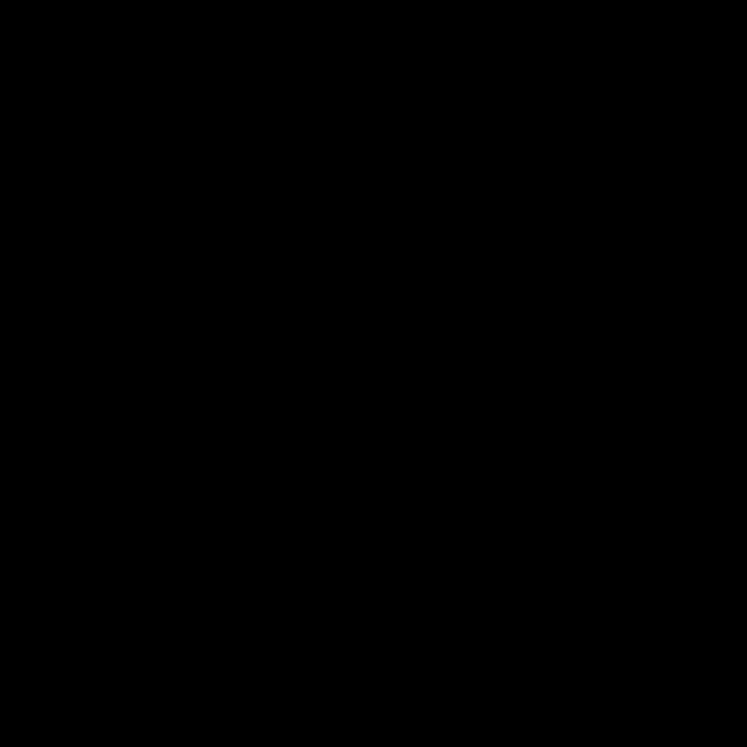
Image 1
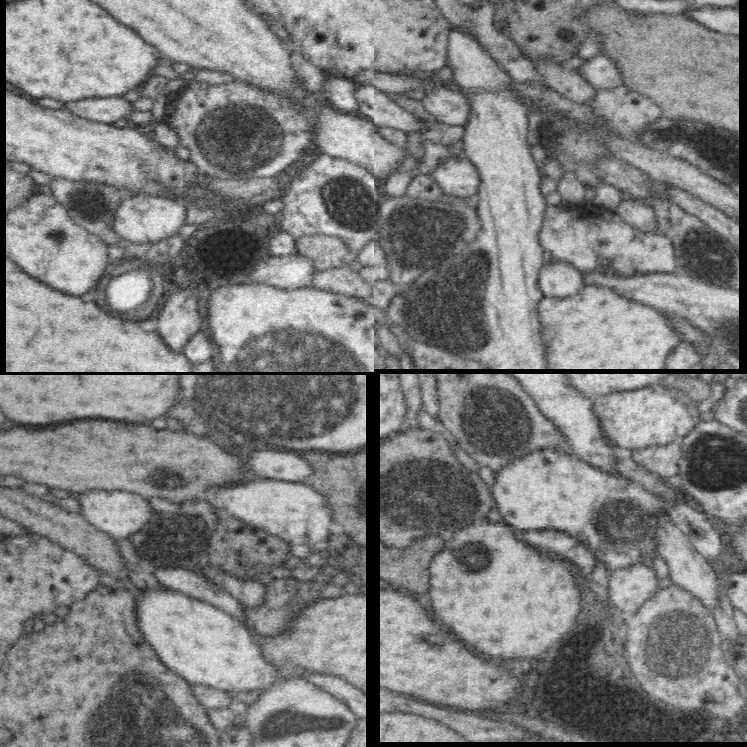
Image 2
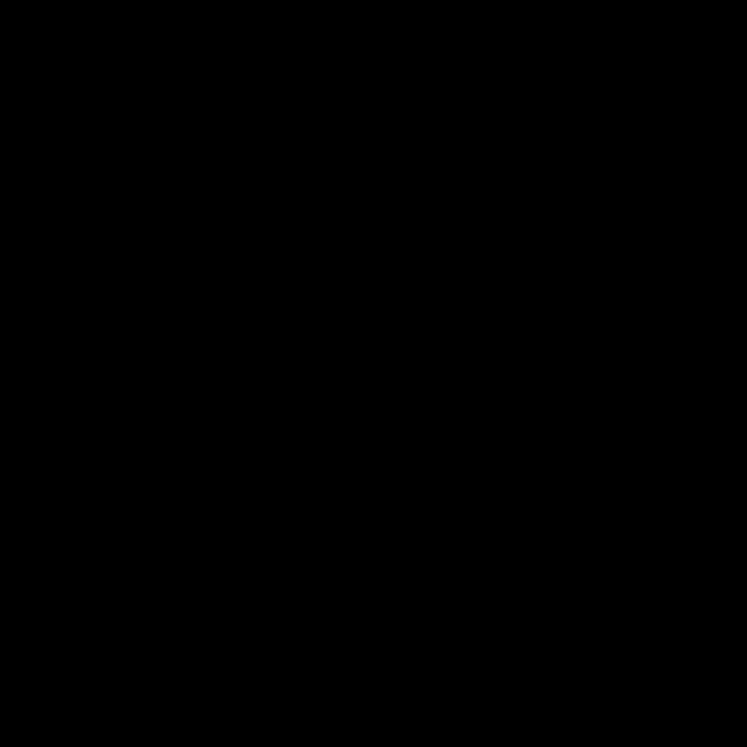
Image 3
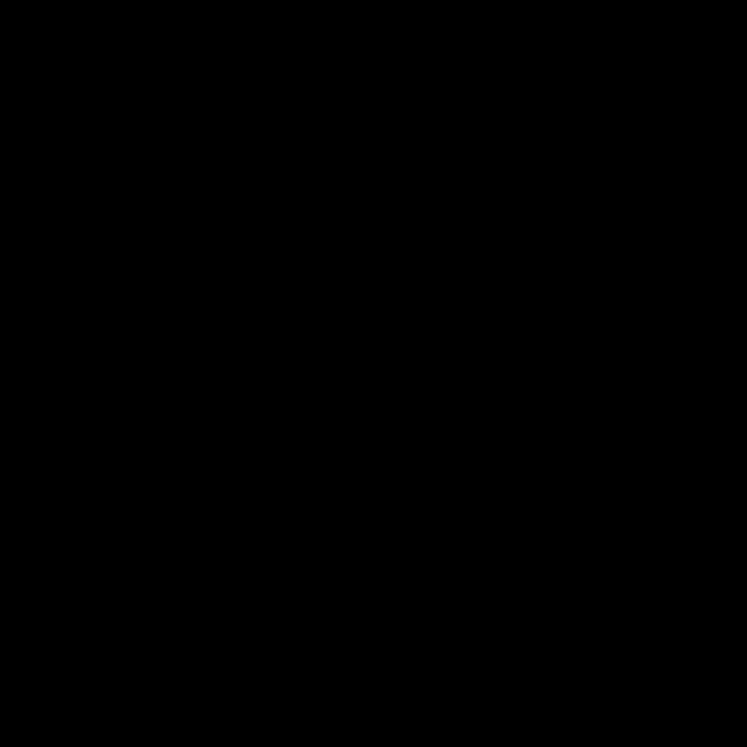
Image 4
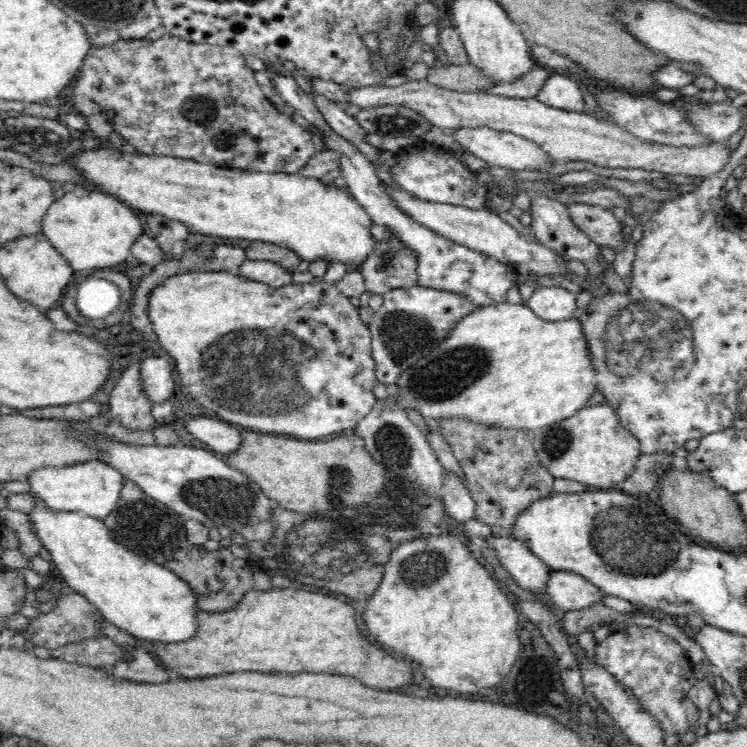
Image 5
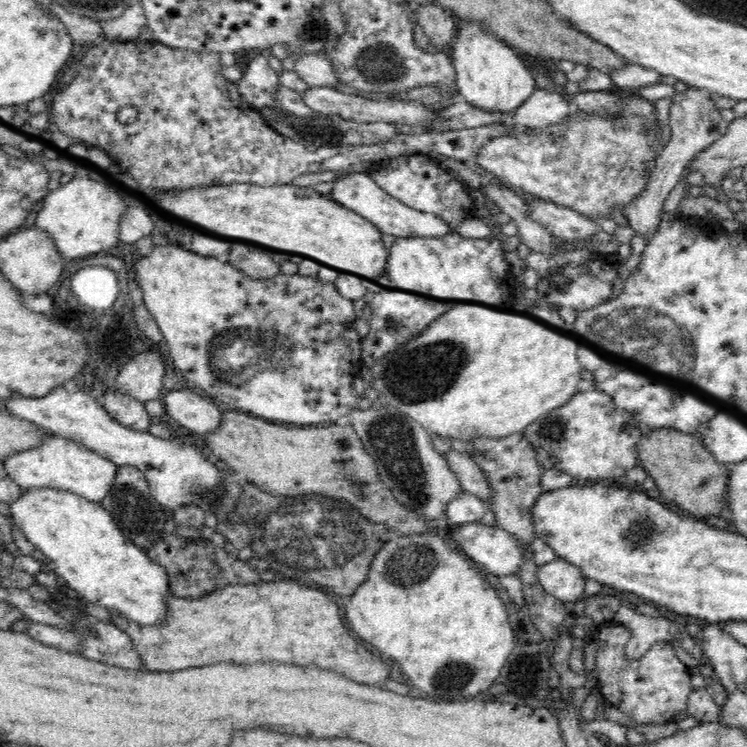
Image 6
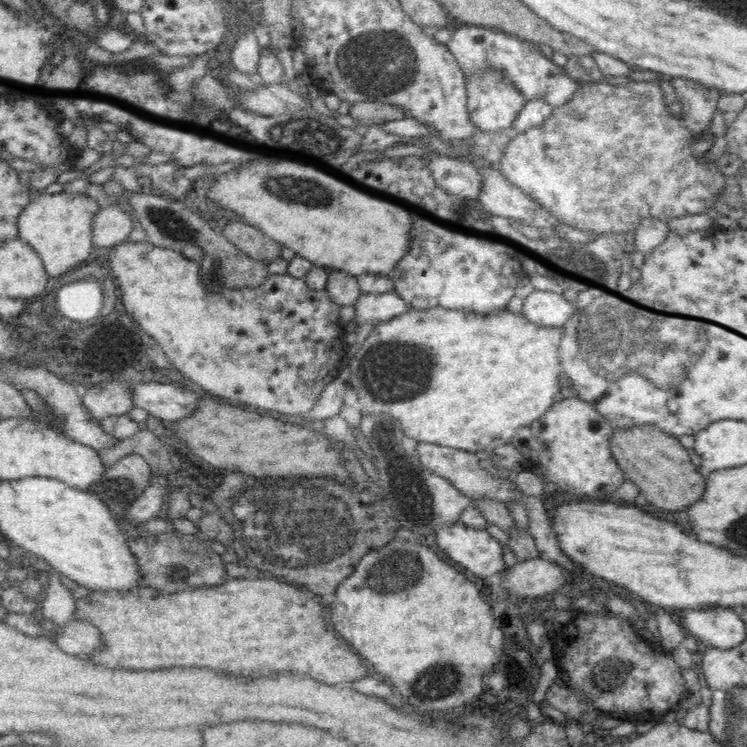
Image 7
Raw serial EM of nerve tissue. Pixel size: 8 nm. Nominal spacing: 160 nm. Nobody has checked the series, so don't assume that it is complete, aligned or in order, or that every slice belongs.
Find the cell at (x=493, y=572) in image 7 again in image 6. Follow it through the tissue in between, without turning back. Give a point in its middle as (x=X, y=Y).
(x=495, y=549)

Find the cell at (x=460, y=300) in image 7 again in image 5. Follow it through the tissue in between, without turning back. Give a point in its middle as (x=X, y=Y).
(x=444, y=266)

